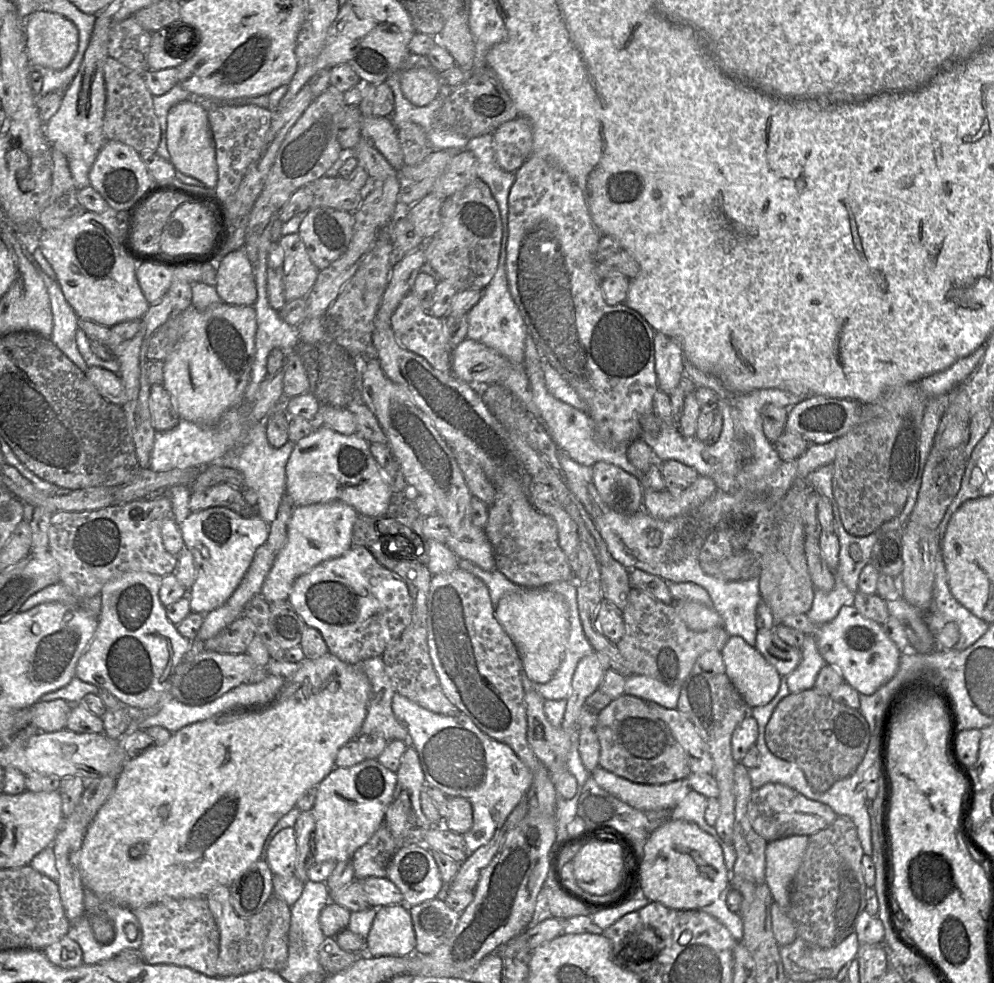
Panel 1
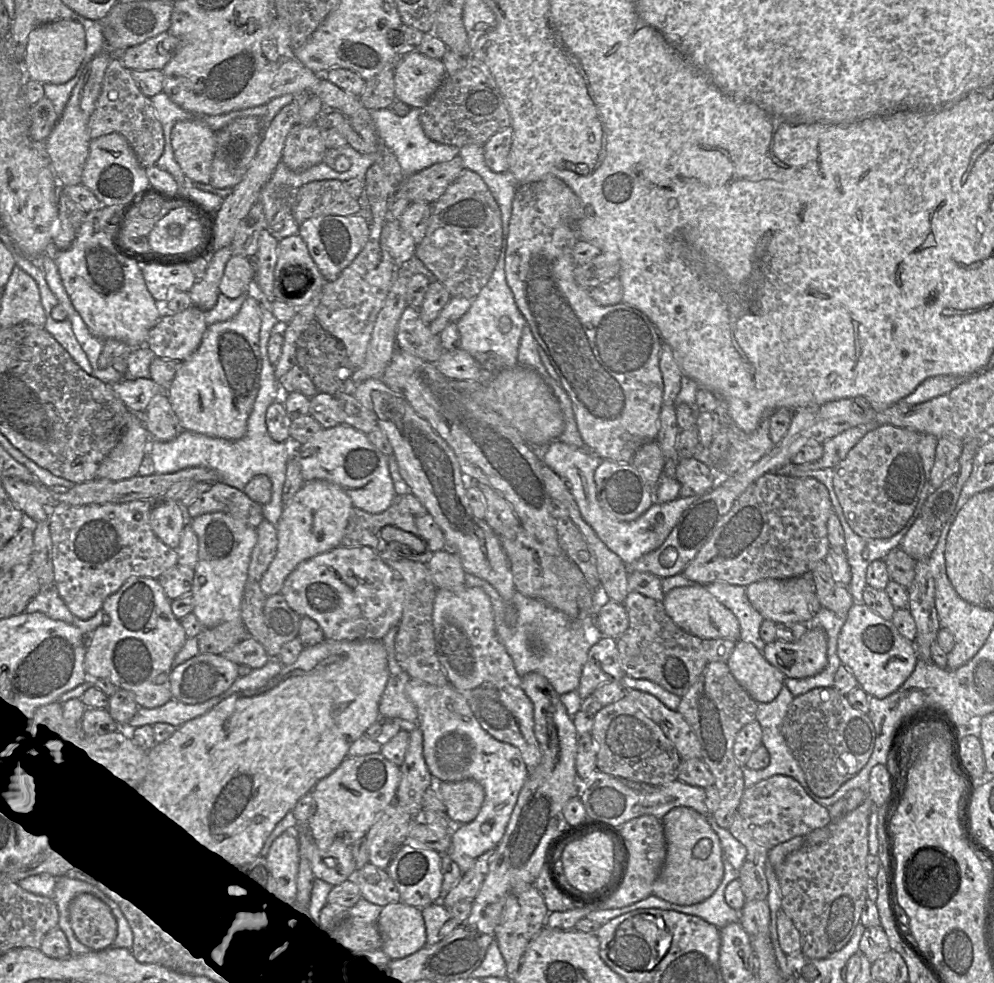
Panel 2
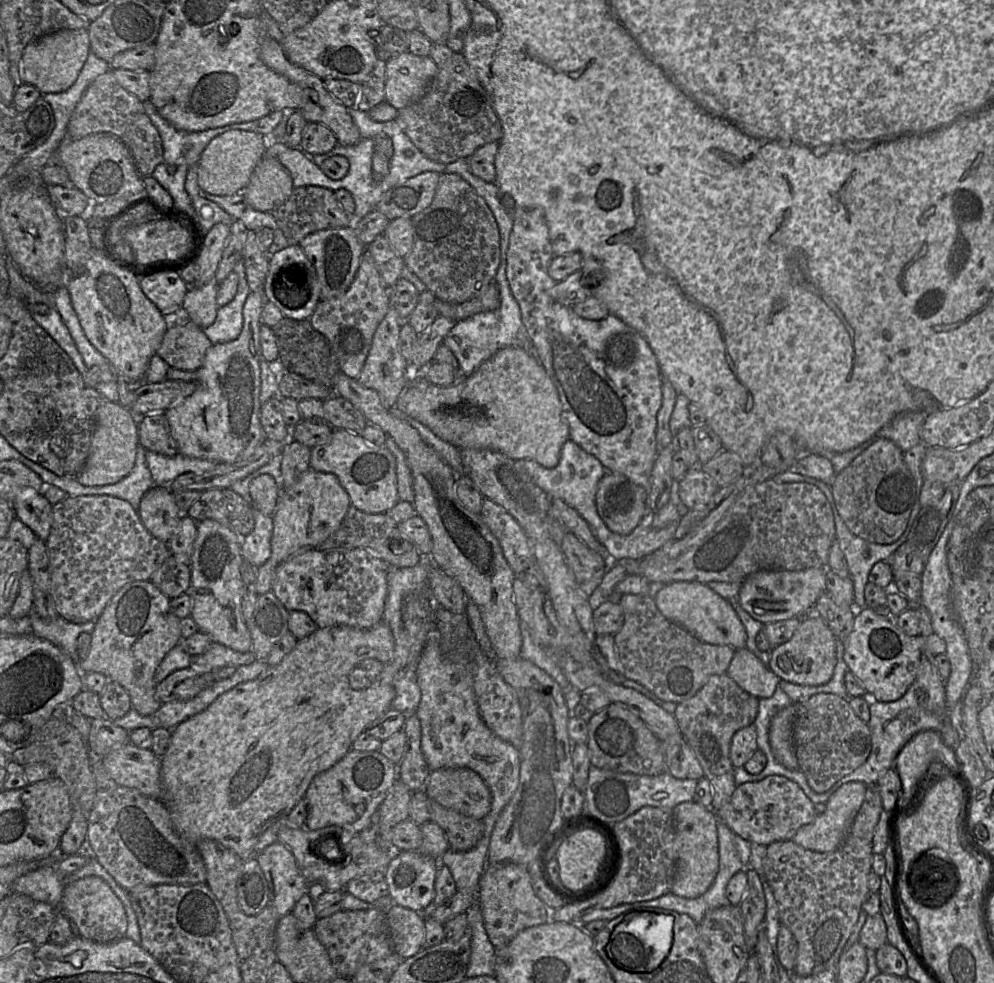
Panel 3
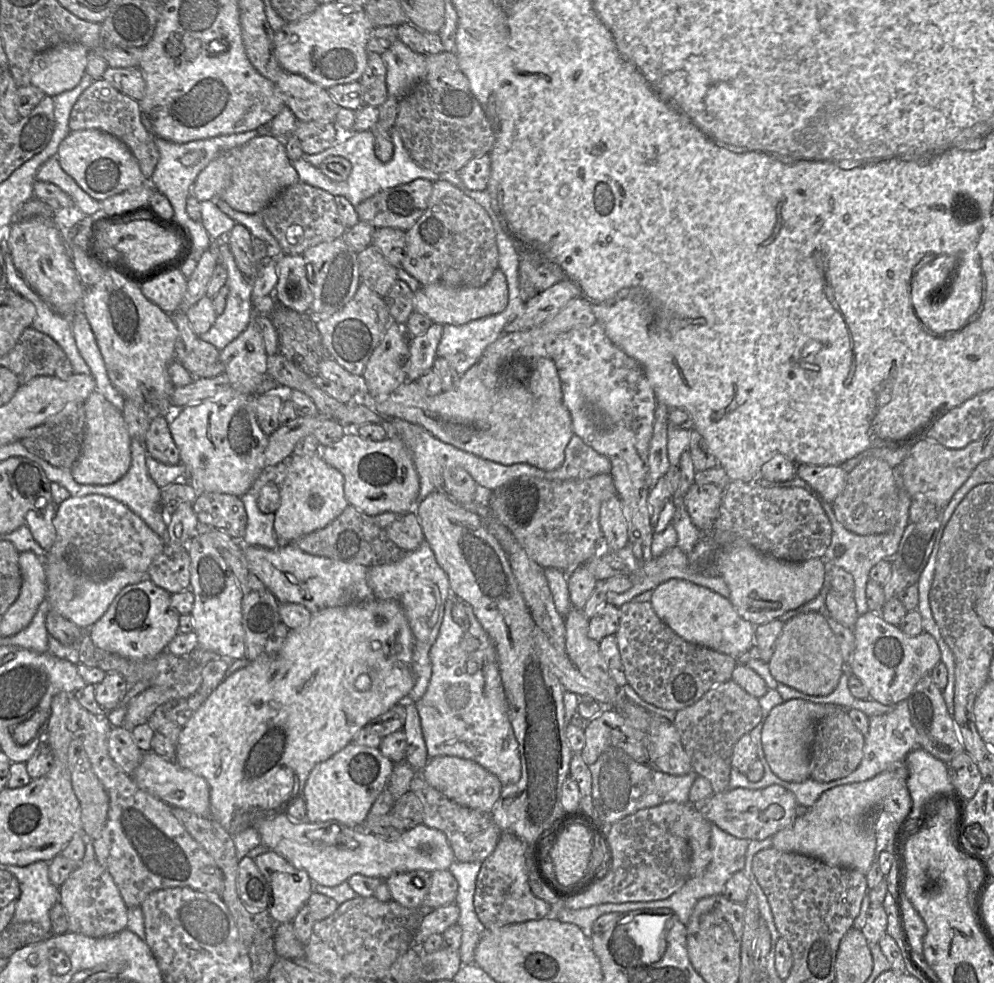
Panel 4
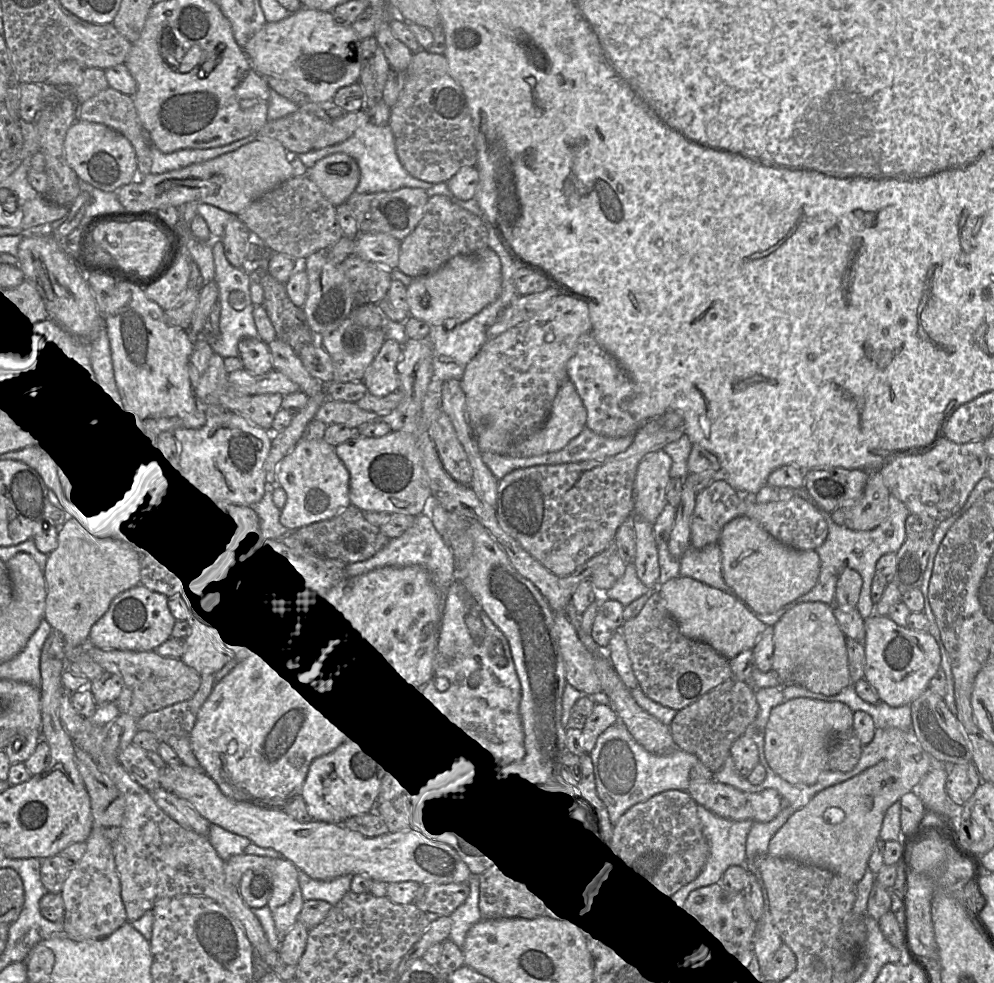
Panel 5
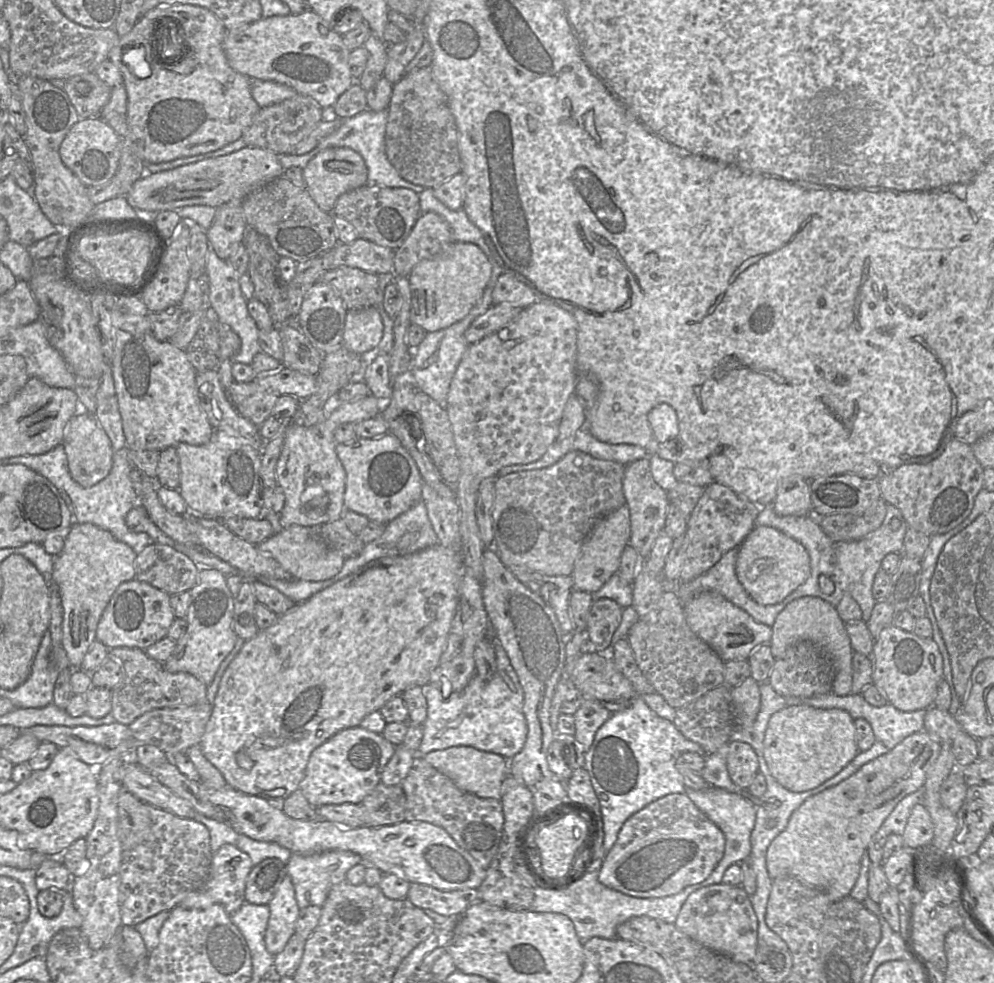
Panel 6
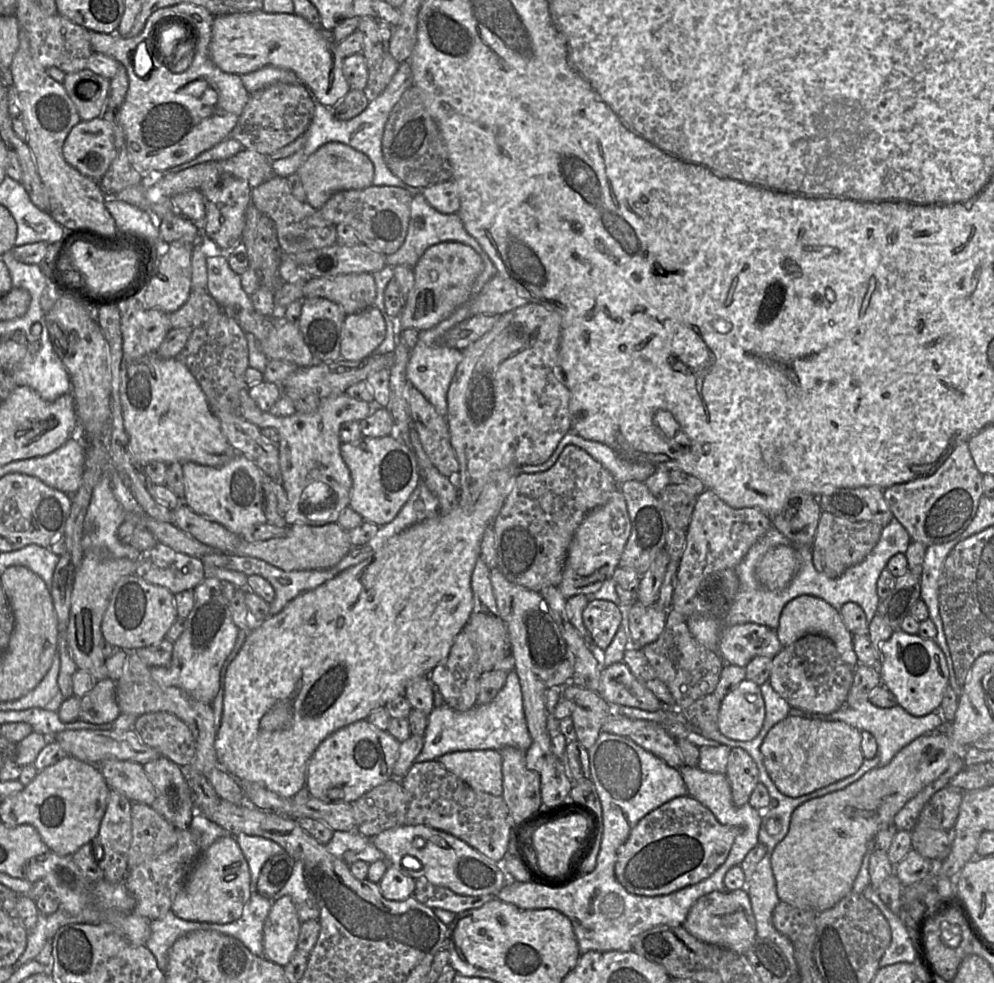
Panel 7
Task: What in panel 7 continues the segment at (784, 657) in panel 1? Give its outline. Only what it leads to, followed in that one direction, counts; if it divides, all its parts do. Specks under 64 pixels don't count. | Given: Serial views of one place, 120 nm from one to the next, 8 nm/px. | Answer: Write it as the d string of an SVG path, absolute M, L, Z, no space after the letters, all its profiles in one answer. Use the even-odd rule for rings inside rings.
M801 595L789 601L782 610L776 633L783 648L806 635L823 635L833 642L841 659L853 672L858 666L853 634L846 628L840 612L821 598Z

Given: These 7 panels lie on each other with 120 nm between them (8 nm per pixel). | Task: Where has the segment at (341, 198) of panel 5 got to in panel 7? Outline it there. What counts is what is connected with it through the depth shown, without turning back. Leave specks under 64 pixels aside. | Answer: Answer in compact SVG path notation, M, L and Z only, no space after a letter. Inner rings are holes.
M328 142L312 153L296 172L311 207L320 210L336 192L361 190L372 184L374 167L370 159L362 152L339 142Z

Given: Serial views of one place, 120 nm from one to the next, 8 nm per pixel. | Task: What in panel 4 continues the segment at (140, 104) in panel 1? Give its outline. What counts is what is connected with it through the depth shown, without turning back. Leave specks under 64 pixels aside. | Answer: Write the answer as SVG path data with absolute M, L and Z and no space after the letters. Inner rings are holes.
M103 78L94 80L78 97L71 110L68 126L70 131L98 129L115 136L132 152L144 178L150 179L158 163L159 152L141 122L139 102L119 92Z

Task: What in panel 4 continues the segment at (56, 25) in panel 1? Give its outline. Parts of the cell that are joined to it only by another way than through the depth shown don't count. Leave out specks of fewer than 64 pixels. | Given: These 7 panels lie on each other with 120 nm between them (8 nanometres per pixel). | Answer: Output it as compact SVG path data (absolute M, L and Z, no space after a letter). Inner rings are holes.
M62 43L35 56L30 68L31 85L47 96L76 87L84 73L88 49L79 43Z

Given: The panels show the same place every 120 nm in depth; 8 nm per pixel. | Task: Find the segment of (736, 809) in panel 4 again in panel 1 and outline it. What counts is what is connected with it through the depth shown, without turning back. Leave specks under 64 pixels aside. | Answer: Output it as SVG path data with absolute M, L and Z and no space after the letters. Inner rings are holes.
M767 783L753 789L748 817L754 831L767 842L793 835L810 836L831 825L837 815L828 805L810 800L796 790L779 783Z

